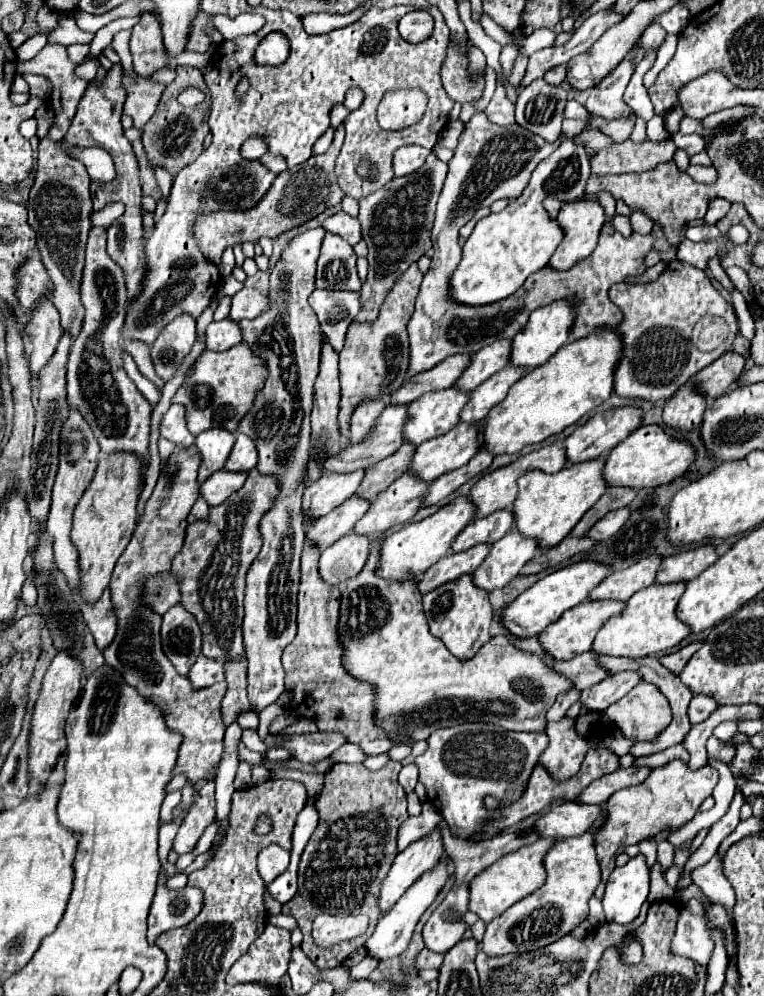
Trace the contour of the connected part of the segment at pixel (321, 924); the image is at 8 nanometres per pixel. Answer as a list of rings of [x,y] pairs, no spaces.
[[[319,915],[315,919],[315,943],[321,947],[331,947],[335,943],[353,939],[365,933],[369,919],[365,915],[357,917],[335,917],[335,915]]]

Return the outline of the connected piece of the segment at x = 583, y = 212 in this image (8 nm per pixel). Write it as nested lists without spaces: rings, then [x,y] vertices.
[[[593,199],[563,203],[557,221],[563,225],[565,237],[553,253],[549,265],[555,269],[569,269],[575,261],[593,253],[607,217],[601,203]]]

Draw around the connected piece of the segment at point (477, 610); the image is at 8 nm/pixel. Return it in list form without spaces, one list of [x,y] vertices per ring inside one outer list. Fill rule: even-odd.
[[[463,575],[455,581],[447,581],[435,587],[431,593],[425,593],[423,609],[429,621],[431,633],[443,639],[447,649],[459,659],[473,657],[479,651],[479,647],[491,639],[489,625],[493,621],[493,607],[489,603],[489,593],[475,587],[473,575]]]

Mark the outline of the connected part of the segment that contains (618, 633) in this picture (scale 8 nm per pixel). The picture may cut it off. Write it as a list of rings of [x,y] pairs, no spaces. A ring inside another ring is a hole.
[[[653,583],[641,591],[637,591],[629,601],[627,609],[621,615],[611,617],[601,631],[595,637],[593,643],[593,653],[609,653],[617,657],[647,657],[647,655],[657,655],[665,649],[675,647],[679,641],[683,641],[691,629],[687,623],[683,623],[677,617],[677,603],[679,597],[683,595],[687,583]]]

